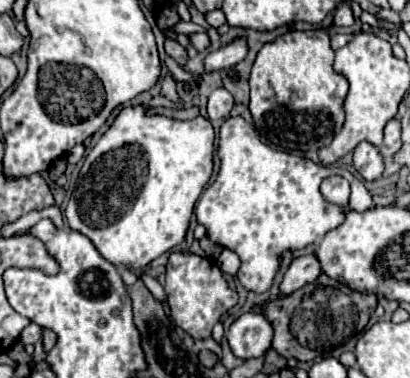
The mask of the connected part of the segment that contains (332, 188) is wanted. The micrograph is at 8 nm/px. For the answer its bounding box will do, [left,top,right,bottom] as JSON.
[320,176,348,204]

